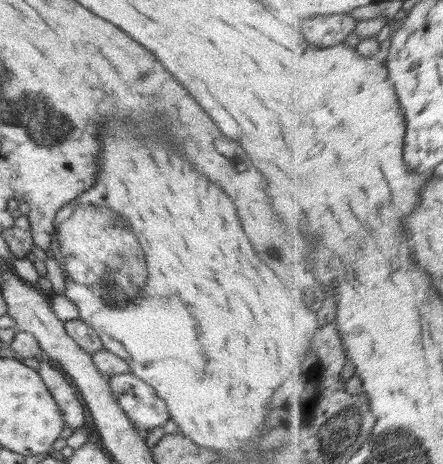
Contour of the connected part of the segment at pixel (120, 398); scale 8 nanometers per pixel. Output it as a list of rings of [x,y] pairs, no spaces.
[[[134,373],[115,374],[108,382],[116,402],[138,430],[149,432],[171,419],[166,403]]]

